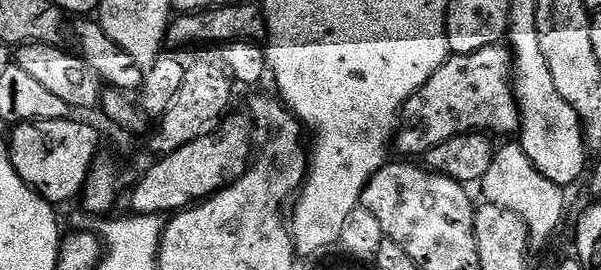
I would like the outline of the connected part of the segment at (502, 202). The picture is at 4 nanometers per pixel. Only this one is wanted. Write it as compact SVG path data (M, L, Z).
M518 142L508 143L511 143L508 147L500 146L496 150L493 165L489 165L489 173L485 173L481 184L484 195L482 198L501 209L509 209L509 213L517 213L517 217L521 217L521 221L525 221L527 226L530 250L539 251L554 237L555 230L563 219L565 191L536 169Z

